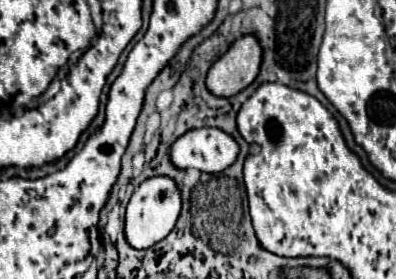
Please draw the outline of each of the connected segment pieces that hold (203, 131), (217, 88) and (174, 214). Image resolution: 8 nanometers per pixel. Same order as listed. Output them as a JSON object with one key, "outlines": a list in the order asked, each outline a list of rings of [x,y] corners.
{"outlines":[[[[194,128],[170,146],[170,162],[178,170],[196,168],[218,174],[234,164],[236,156],[238,144],[218,128]]],[[[246,34],[236,40],[230,50],[212,64],[206,76],[206,88],[214,96],[232,98],[254,82],[260,62],[262,50],[258,46],[258,40],[252,34]]],[[[154,176],[154,178],[148,178],[146,182],[142,182],[134,190],[134,194],[126,206],[126,220],[124,220],[126,228],[124,228],[124,232],[126,232],[128,244],[132,248],[144,250],[144,248],[150,248],[156,242],[164,240],[172,232],[172,228],[180,216],[180,208],[182,208],[180,190],[178,190],[174,180],[170,180],[168,176]]]]}

